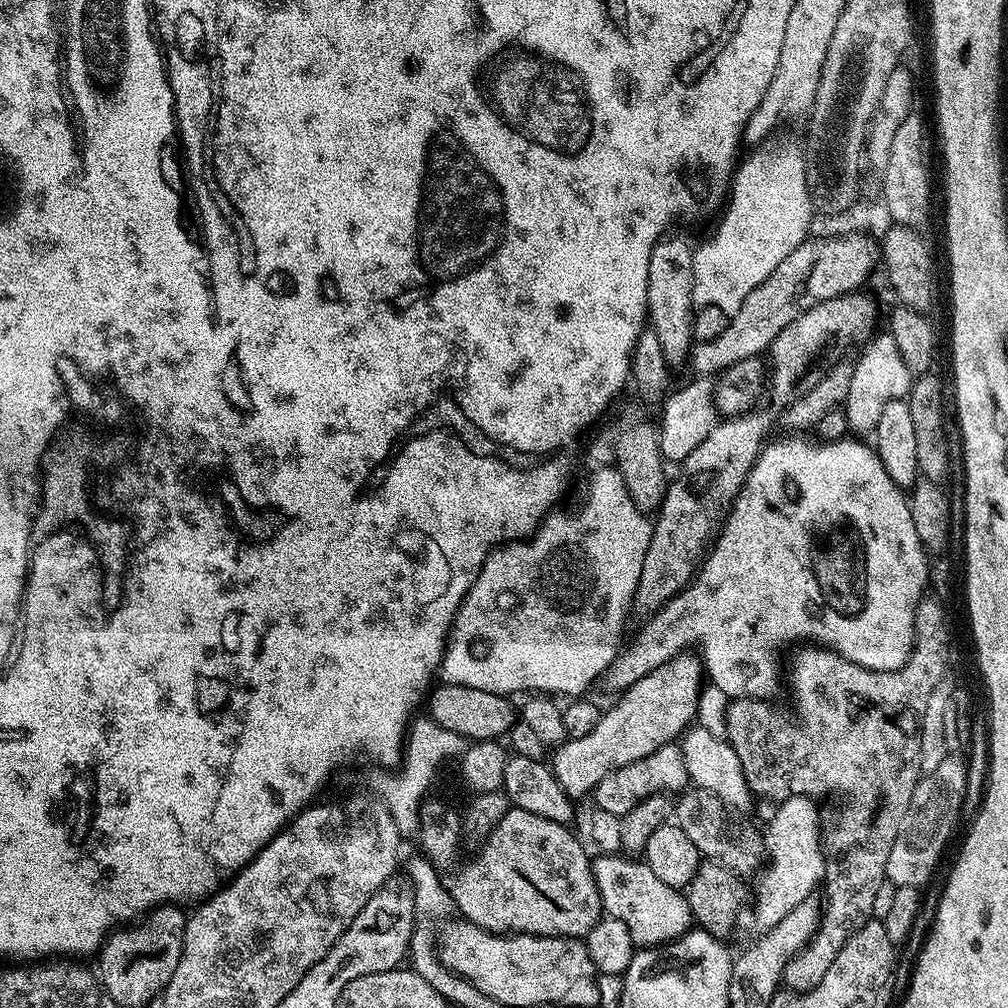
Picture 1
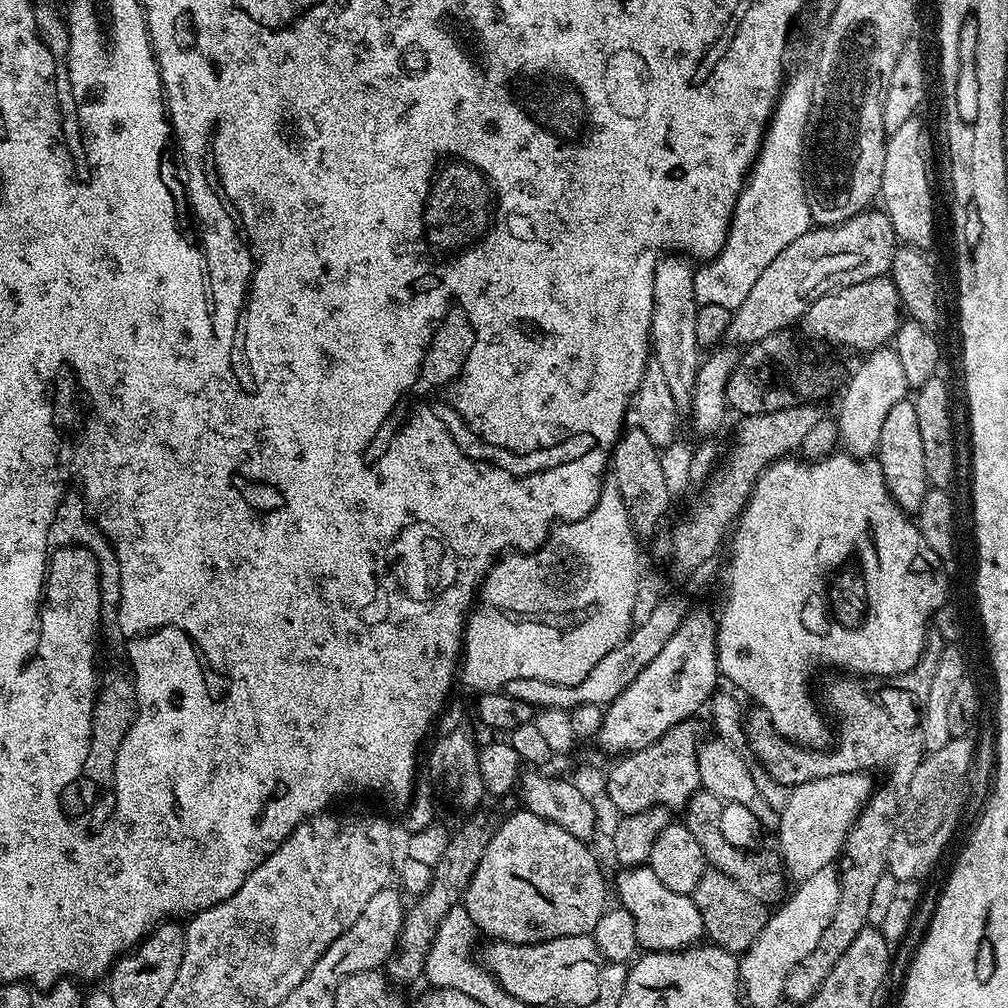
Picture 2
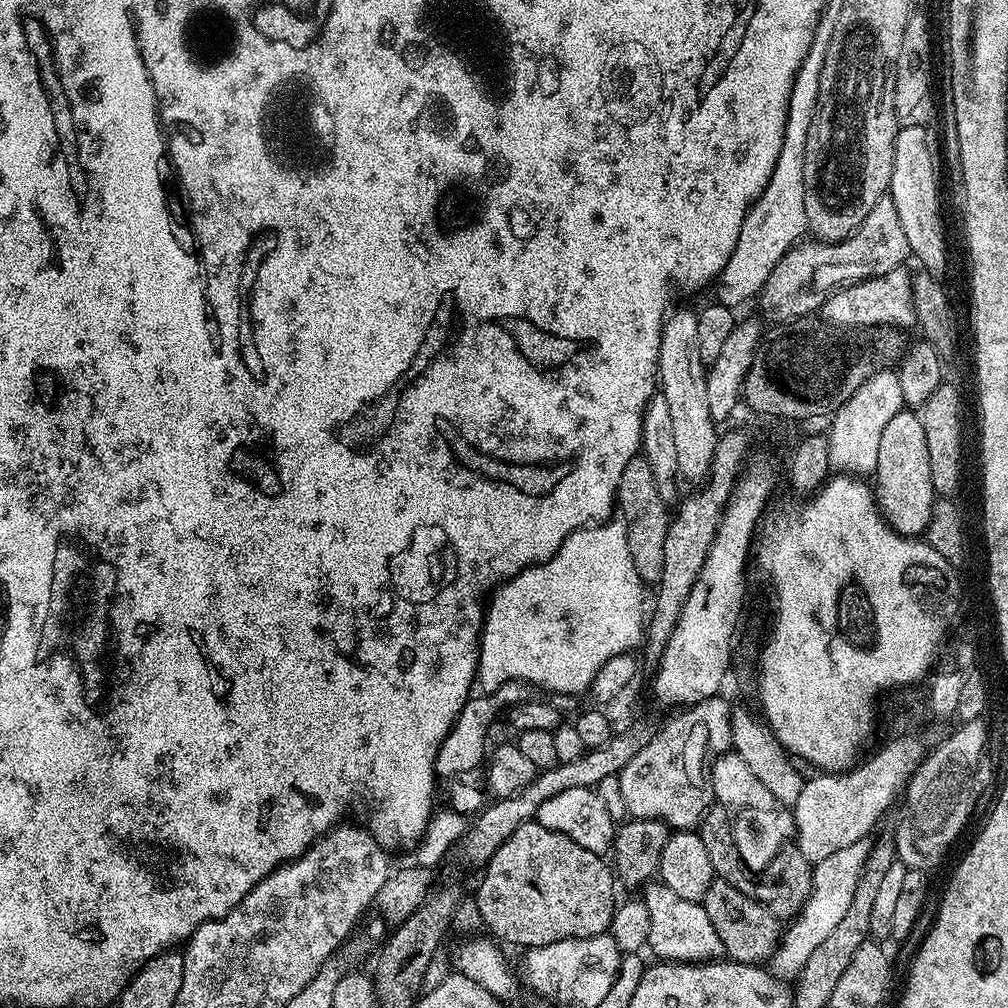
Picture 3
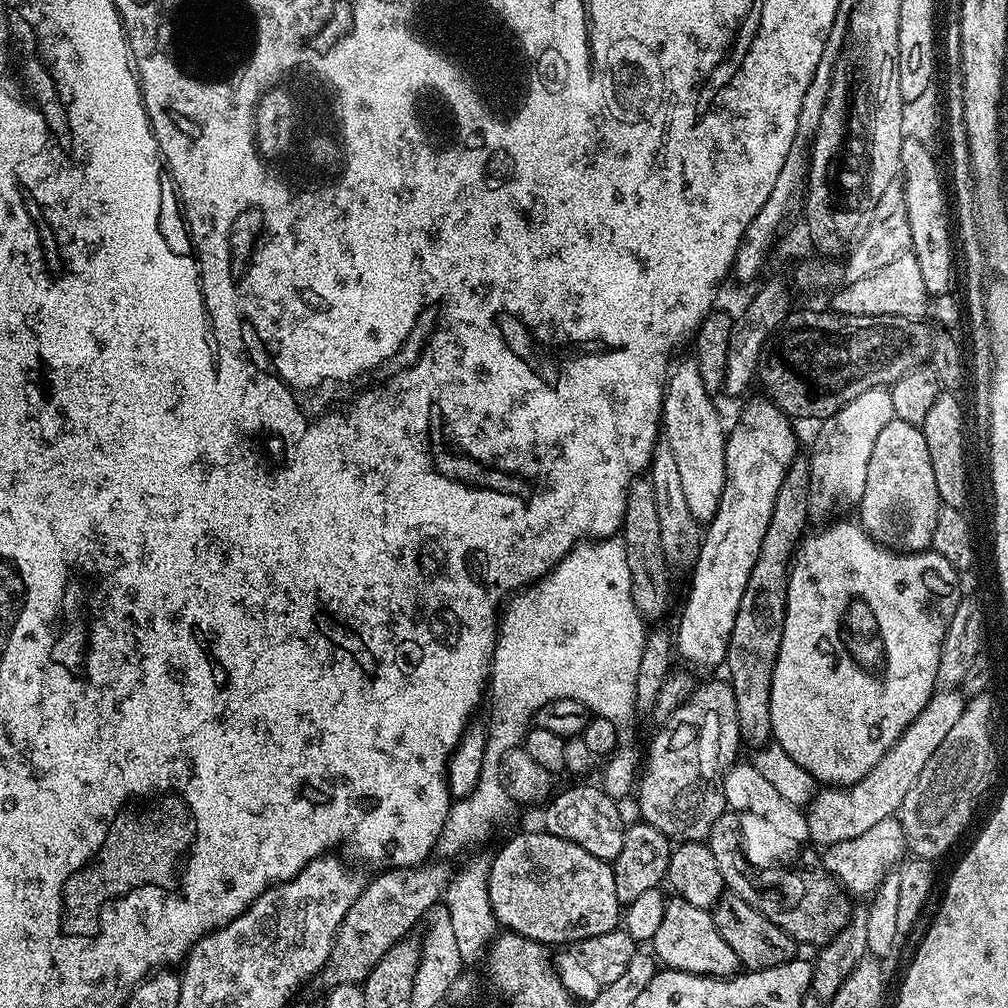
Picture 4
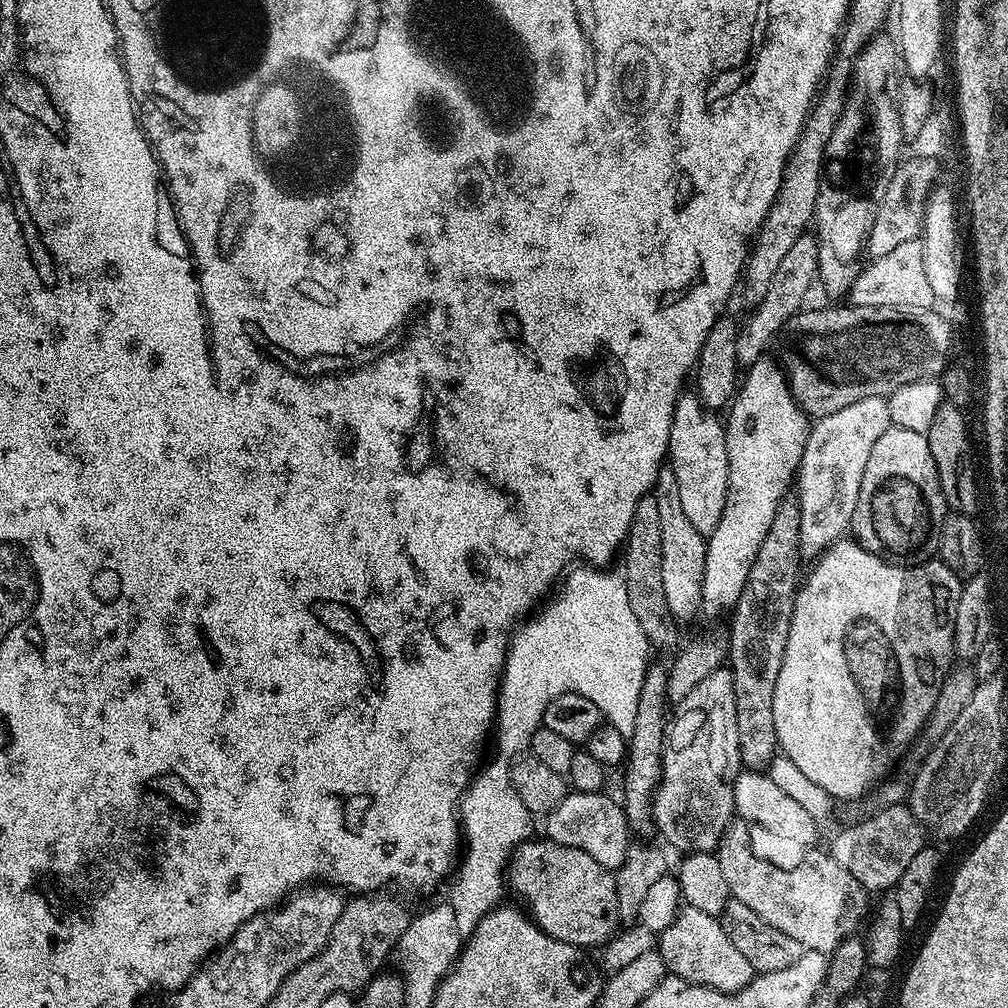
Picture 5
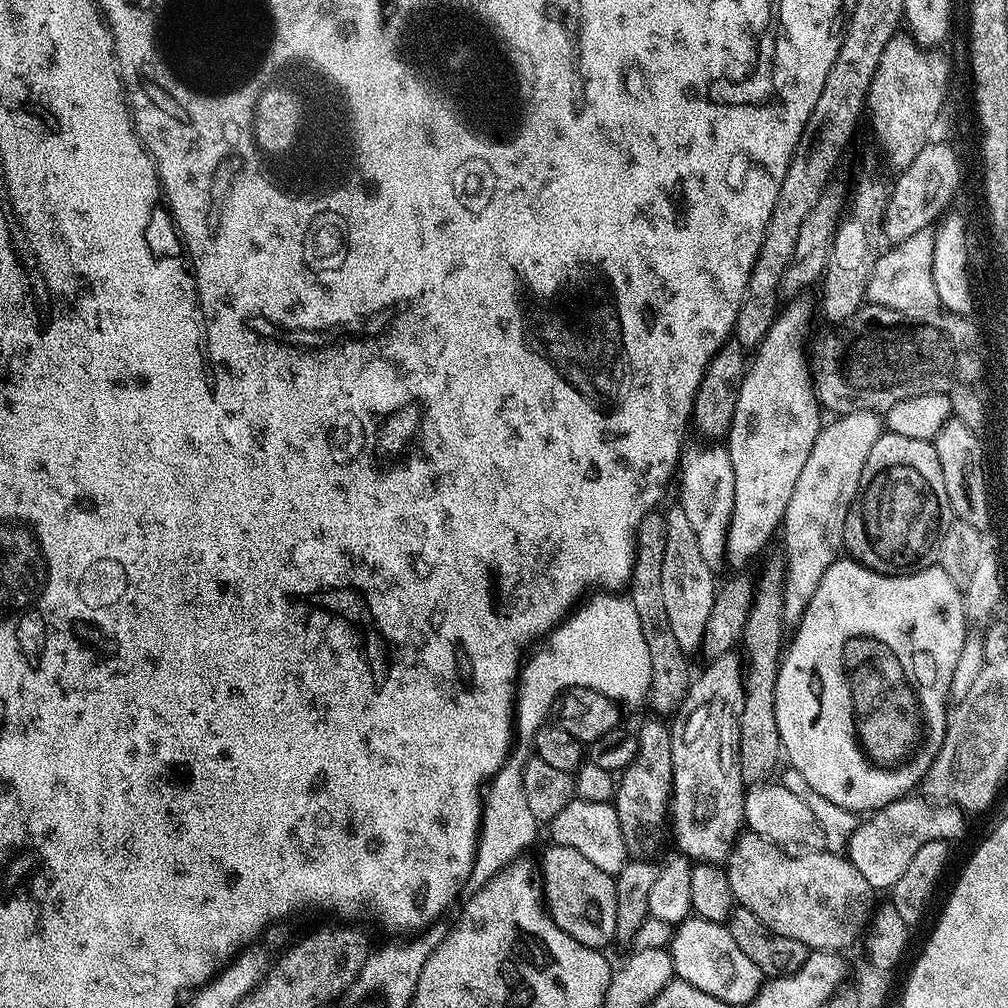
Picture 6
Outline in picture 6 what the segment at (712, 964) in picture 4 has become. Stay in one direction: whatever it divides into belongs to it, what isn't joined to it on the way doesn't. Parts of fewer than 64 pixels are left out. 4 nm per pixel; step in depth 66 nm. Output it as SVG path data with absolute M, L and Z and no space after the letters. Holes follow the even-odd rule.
M693 915L682 921L675 929L670 945L672 969L679 979L690 986L702 990L702 994L710 994L710 998L718 998L729 1006L746 1006L761 992L766 977L763 972L738 950L738 942L730 934L730 930L722 924L715 924Z

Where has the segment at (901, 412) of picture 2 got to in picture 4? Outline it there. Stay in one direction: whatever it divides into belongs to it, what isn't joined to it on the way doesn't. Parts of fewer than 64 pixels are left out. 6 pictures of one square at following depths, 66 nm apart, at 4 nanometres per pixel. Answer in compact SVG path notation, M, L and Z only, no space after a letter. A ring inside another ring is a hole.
M893 418L890 423L883 428L882 434L878 434L878 442L874 442L874 451L870 454L870 466L866 466L866 482L864 483L864 493L858 505L860 517L858 523L867 533L869 539L881 548L897 554L911 554L913 552L926 552L931 549L934 538L934 526L938 522L938 514L942 507L942 501L938 494L938 482L934 482L934 466L930 466L930 450L926 450L926 438L923 431L917 425Z

